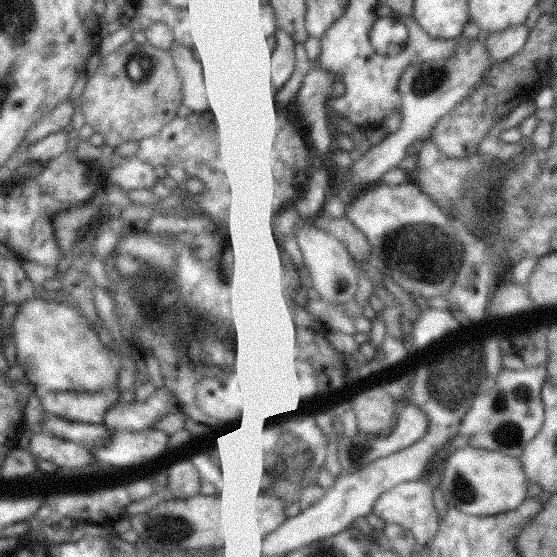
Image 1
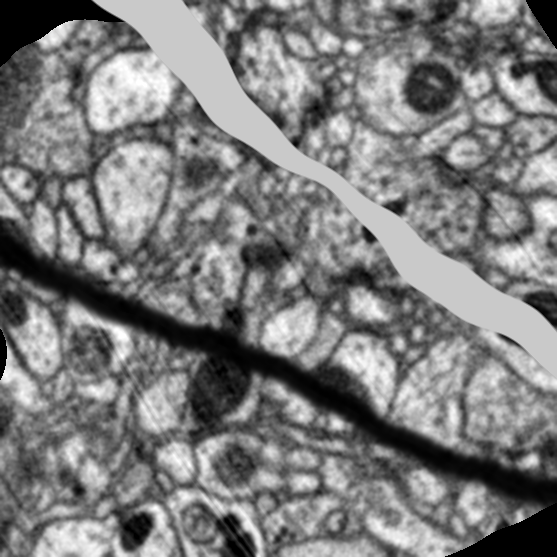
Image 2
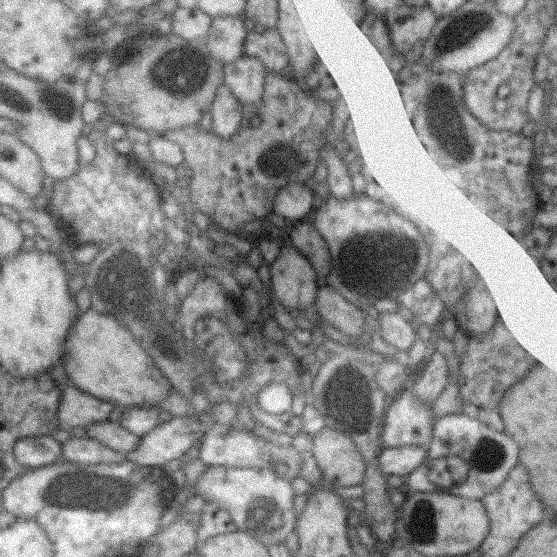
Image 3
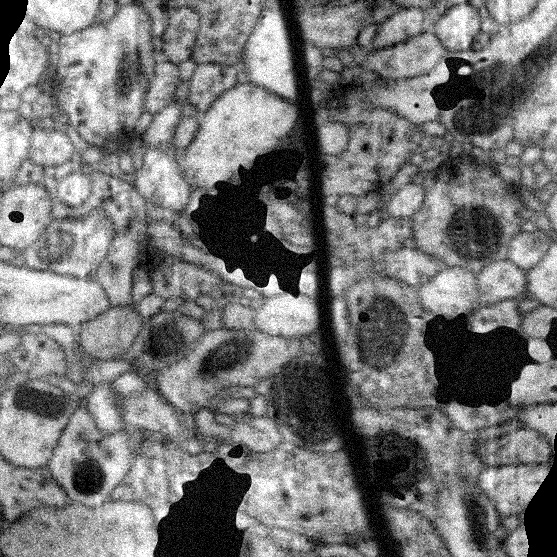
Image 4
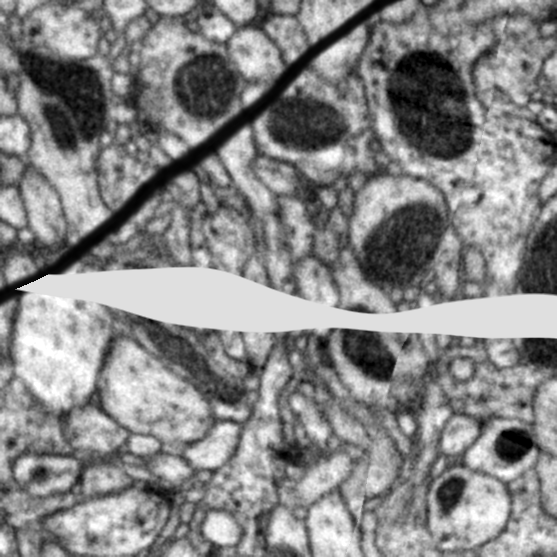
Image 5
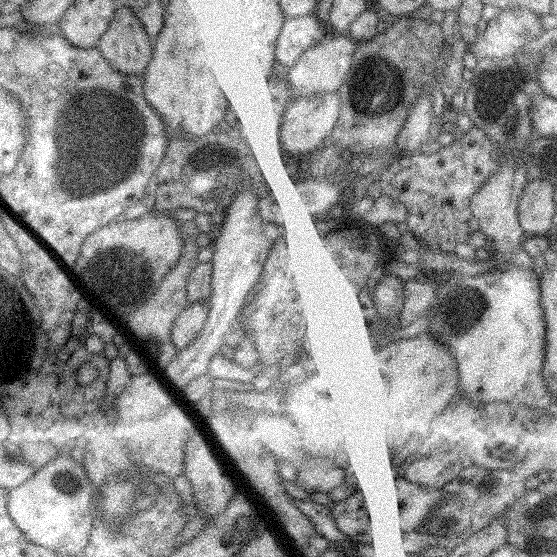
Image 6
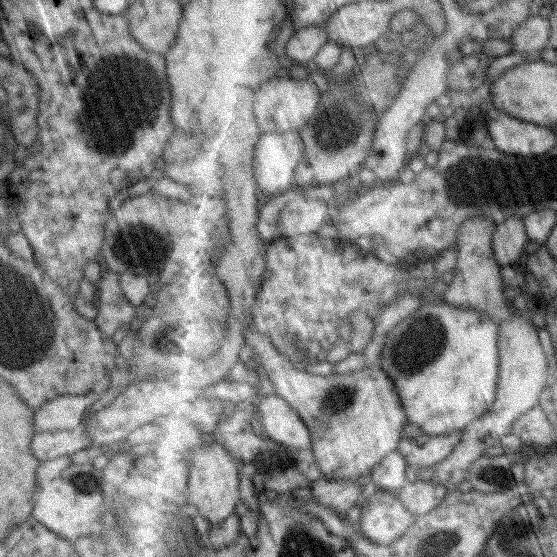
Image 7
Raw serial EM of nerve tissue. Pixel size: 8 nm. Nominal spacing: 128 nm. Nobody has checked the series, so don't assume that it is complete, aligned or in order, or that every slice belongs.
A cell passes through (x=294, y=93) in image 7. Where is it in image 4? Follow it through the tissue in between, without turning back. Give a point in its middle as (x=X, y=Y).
(x=502, y=279)

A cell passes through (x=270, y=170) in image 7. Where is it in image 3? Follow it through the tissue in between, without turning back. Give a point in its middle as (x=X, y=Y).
(x=246, y=76)

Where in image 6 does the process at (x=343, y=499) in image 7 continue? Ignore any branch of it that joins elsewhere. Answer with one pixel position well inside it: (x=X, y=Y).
(x=322, y=475)

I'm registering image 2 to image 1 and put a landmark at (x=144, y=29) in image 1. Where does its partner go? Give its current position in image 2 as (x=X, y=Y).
(x=468, y=62)

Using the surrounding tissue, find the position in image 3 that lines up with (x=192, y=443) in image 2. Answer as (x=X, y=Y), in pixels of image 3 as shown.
(x=378, y=444)

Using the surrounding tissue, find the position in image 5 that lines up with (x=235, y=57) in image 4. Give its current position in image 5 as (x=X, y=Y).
(x=63, y=398)

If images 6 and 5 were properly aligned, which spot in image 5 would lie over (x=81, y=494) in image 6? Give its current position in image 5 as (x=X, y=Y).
(x=448, y=498)

